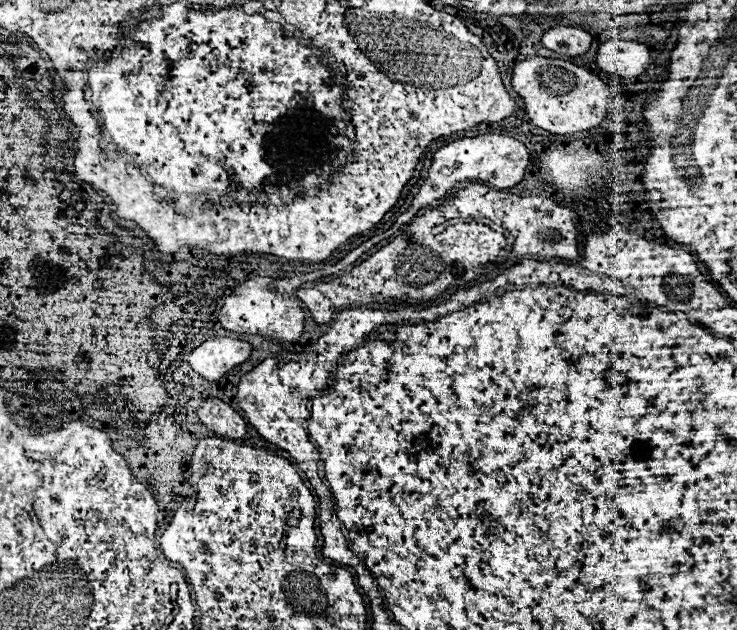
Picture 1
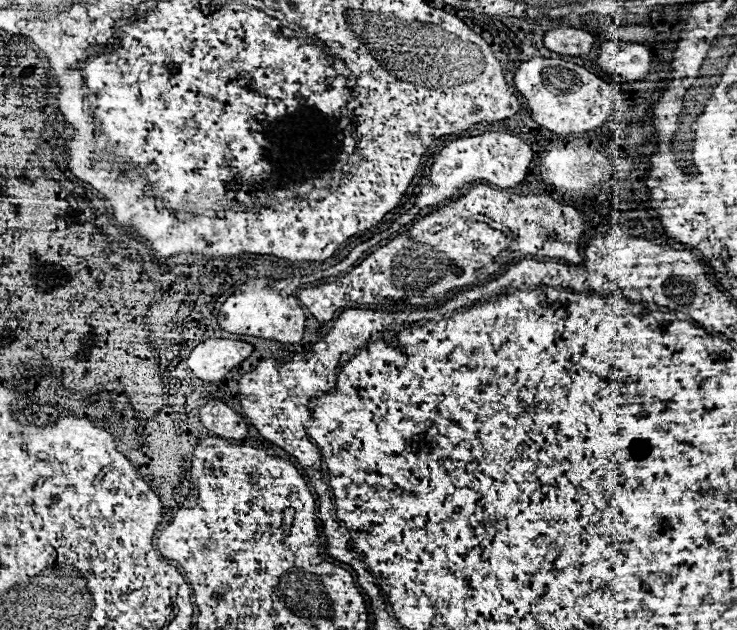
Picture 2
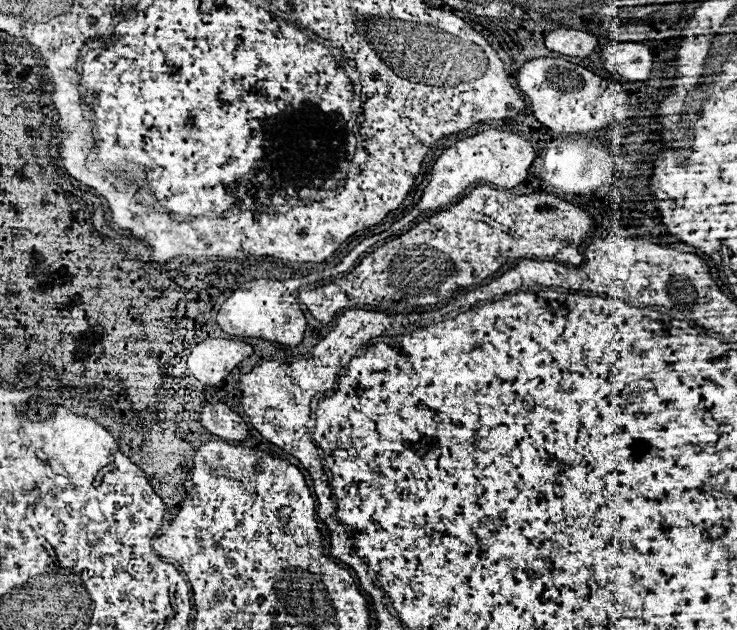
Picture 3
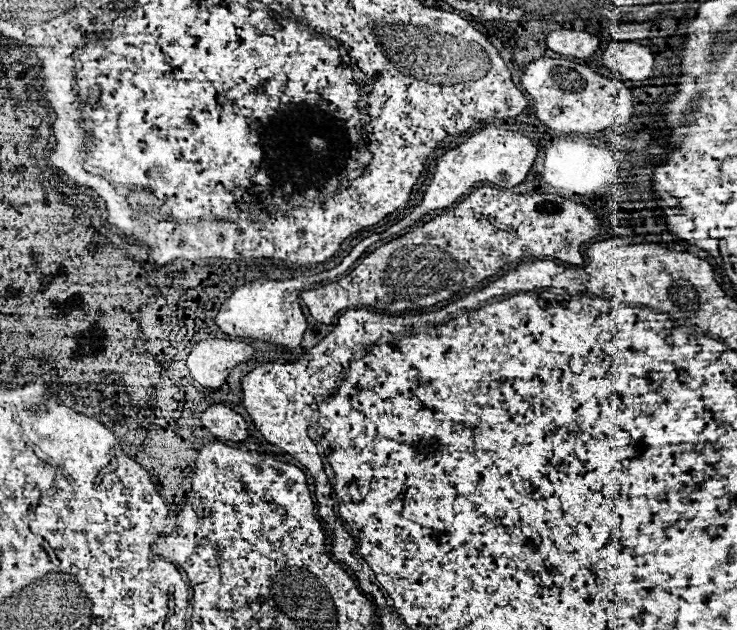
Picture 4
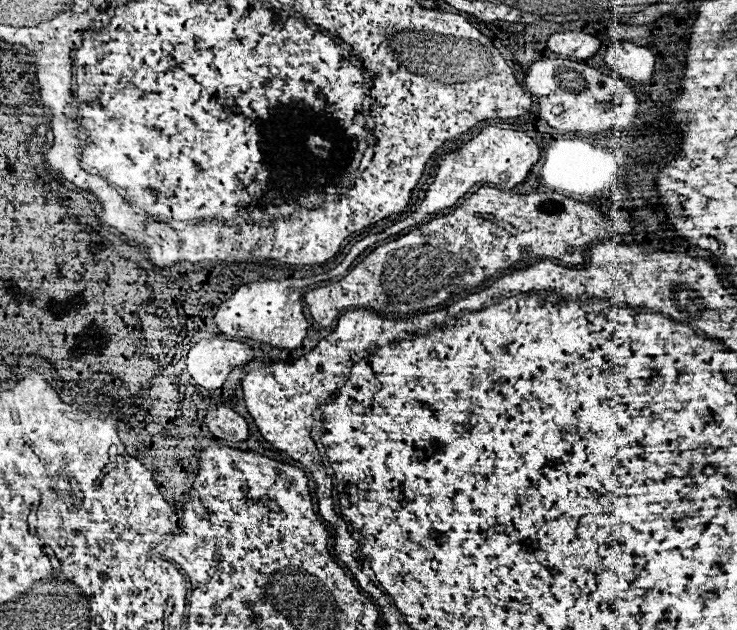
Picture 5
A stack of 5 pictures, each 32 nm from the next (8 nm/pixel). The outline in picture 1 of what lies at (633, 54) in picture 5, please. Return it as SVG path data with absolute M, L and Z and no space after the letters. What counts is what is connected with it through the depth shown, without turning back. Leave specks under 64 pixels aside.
M610 40L598 48L596 64L604 72L624 78L638 78L648 68L650 52L644 44L632 40Z

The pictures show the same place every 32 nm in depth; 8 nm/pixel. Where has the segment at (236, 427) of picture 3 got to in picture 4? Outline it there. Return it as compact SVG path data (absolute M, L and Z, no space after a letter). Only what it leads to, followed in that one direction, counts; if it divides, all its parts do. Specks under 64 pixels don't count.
M224 404L208 406L202 412L202 424L220 440L242 442L248 438L248 424L244 418Z

